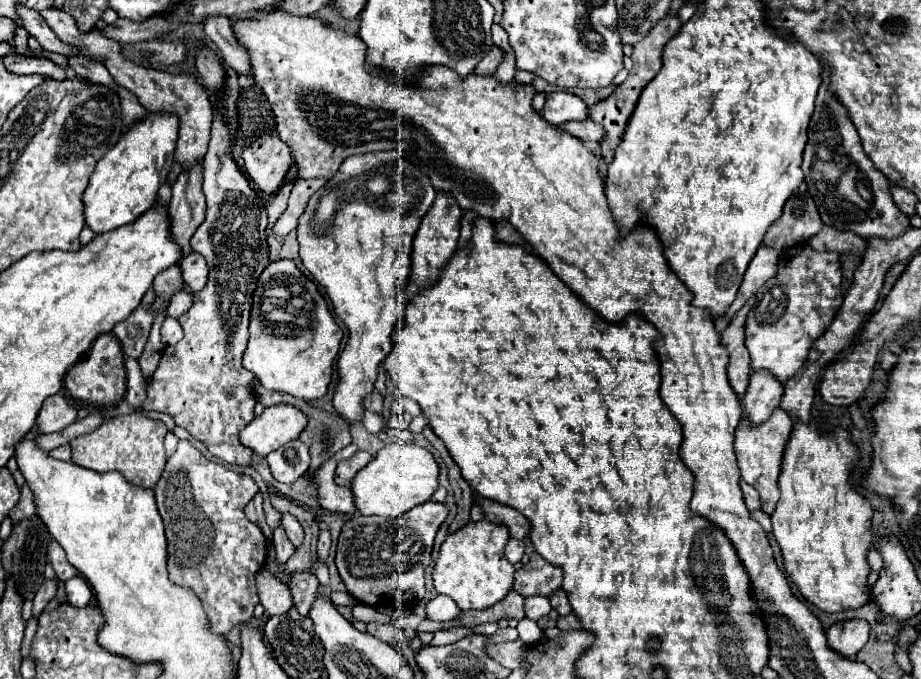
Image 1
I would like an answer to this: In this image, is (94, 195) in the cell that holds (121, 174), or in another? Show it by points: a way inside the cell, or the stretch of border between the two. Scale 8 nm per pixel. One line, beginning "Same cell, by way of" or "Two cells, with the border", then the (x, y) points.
Same cell, by way of (110, 187)

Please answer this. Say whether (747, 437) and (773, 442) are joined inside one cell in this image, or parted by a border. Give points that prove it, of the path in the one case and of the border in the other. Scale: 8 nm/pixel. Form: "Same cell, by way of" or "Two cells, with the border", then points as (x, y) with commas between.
Same cell, by way of (752, 433)

